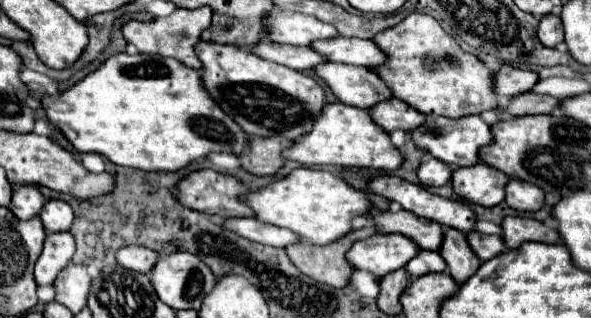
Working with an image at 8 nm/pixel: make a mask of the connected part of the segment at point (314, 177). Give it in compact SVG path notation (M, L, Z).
M295 169L285 179L279 179L265 189L247 193L243 201L251 205L259 221L291 229L301 239L313 245L333 243L345 237L349 231L353 231L351 221L357 215L361 217L373 215L371 201L365 191L353 189L351 185L347 185L343 179L335 177L329 171L317 171L317 169Z

